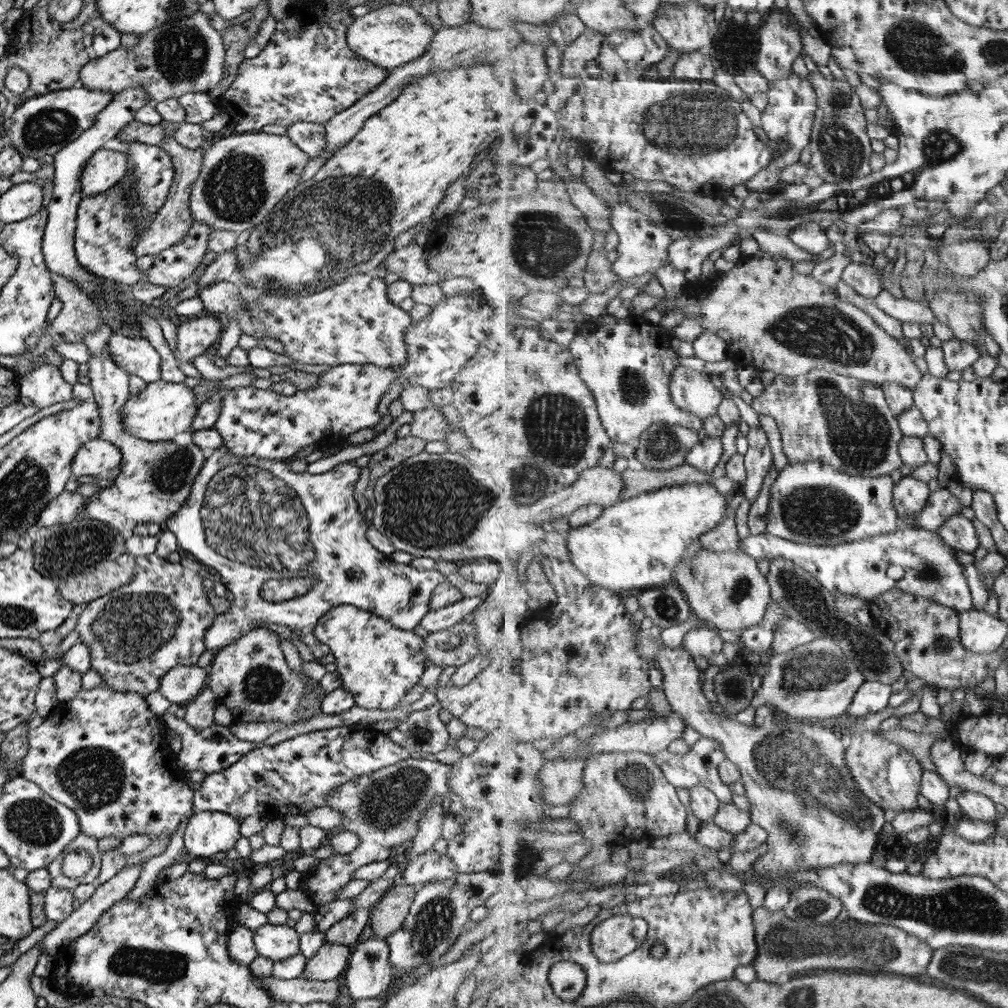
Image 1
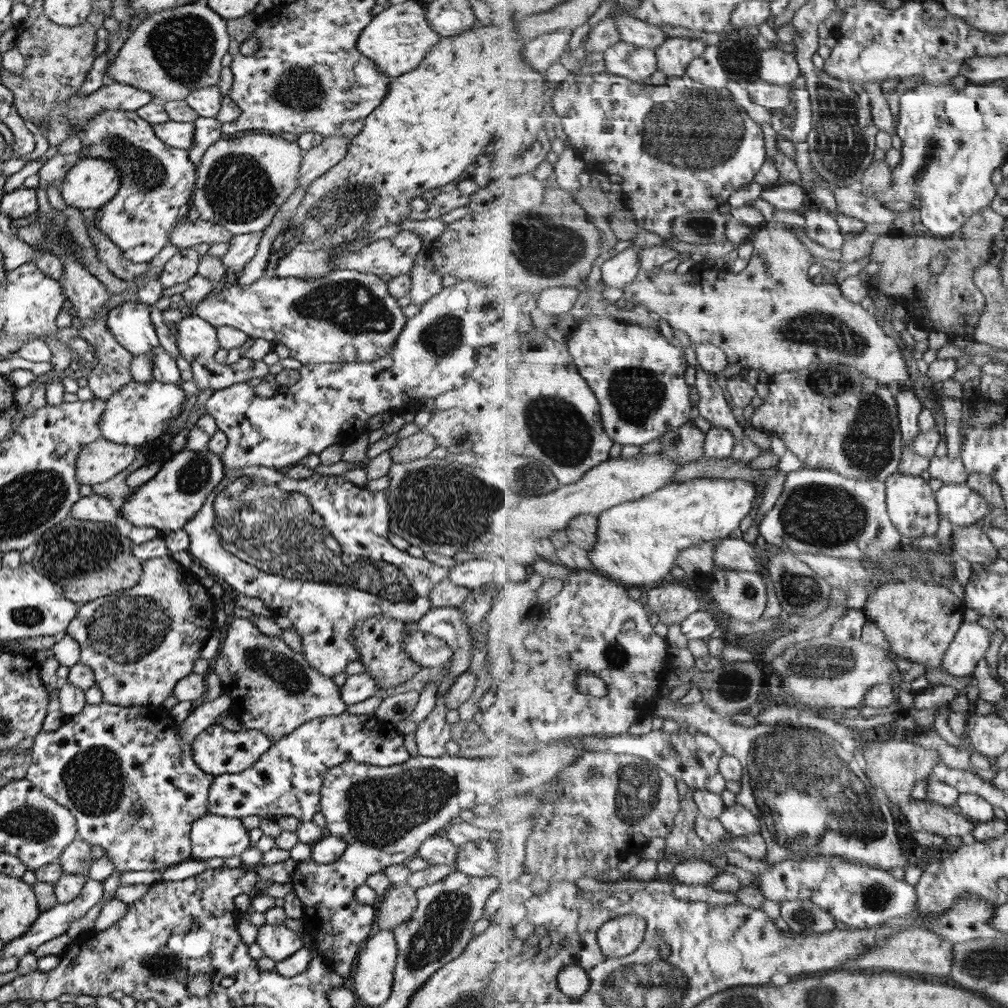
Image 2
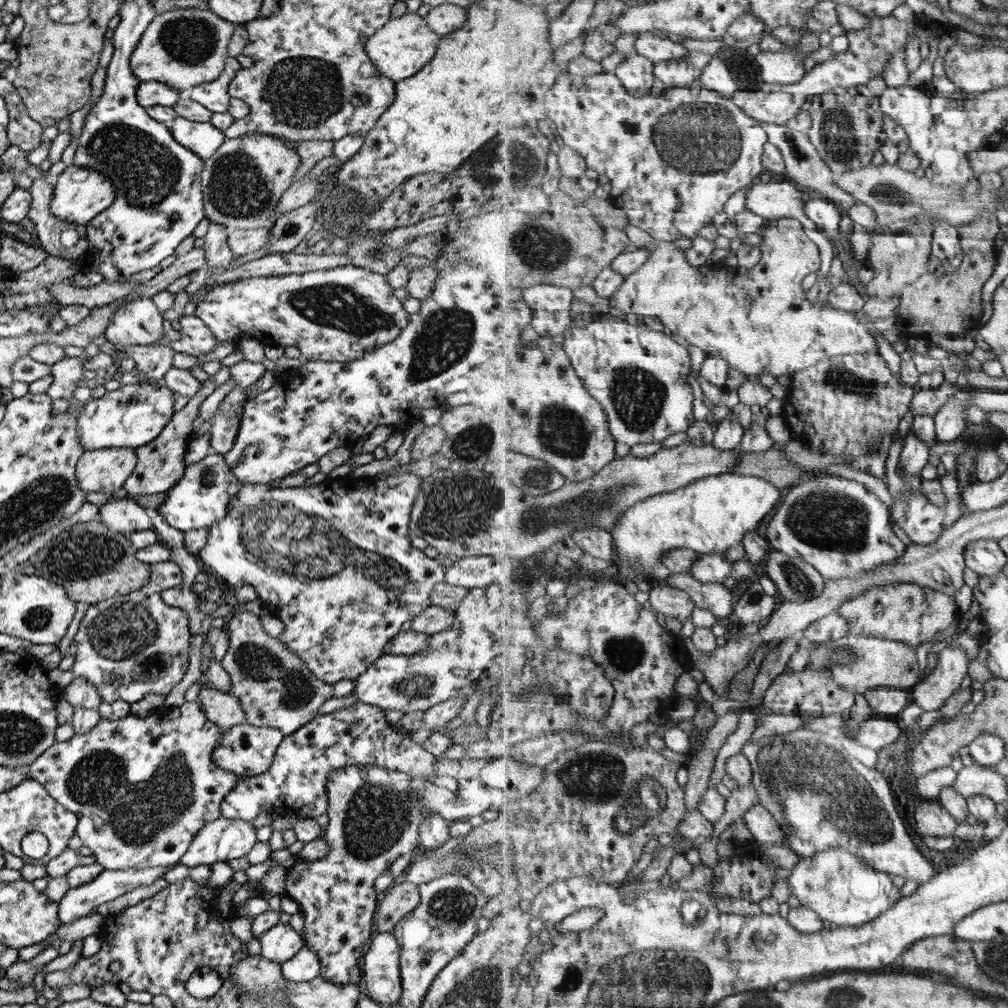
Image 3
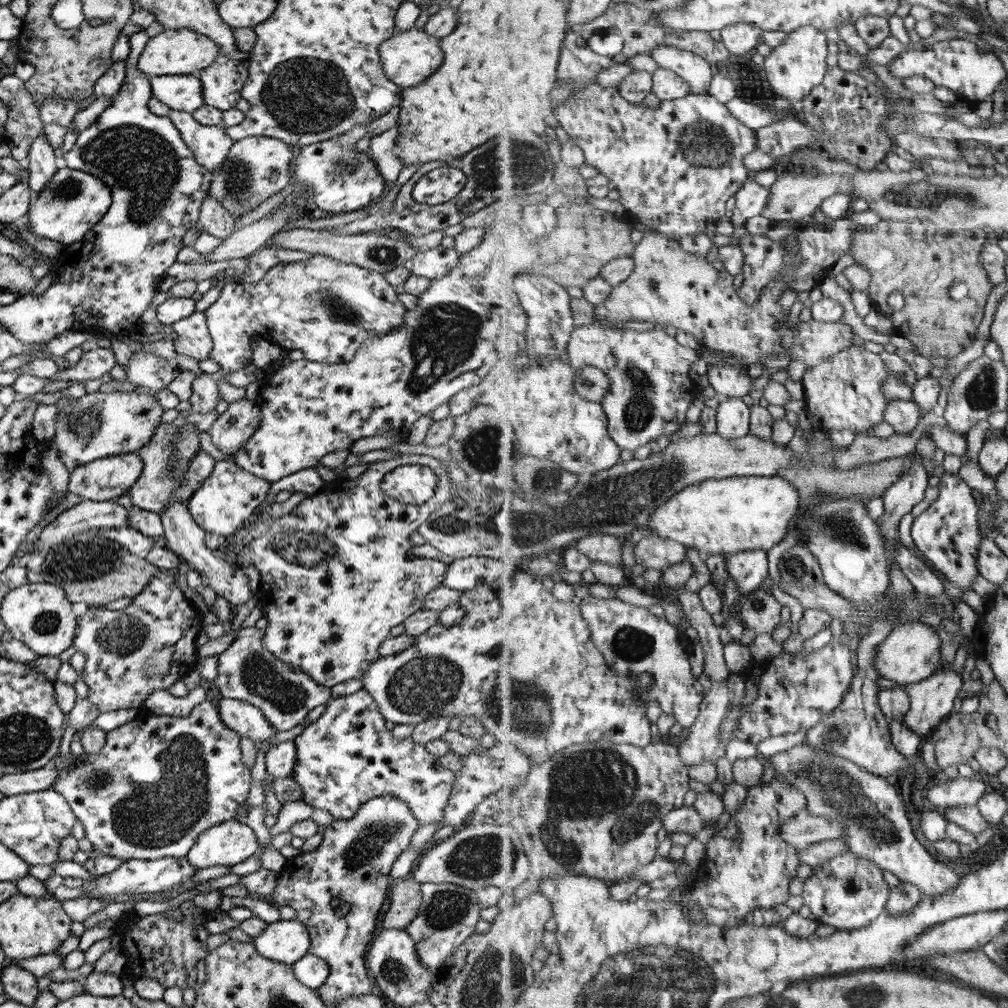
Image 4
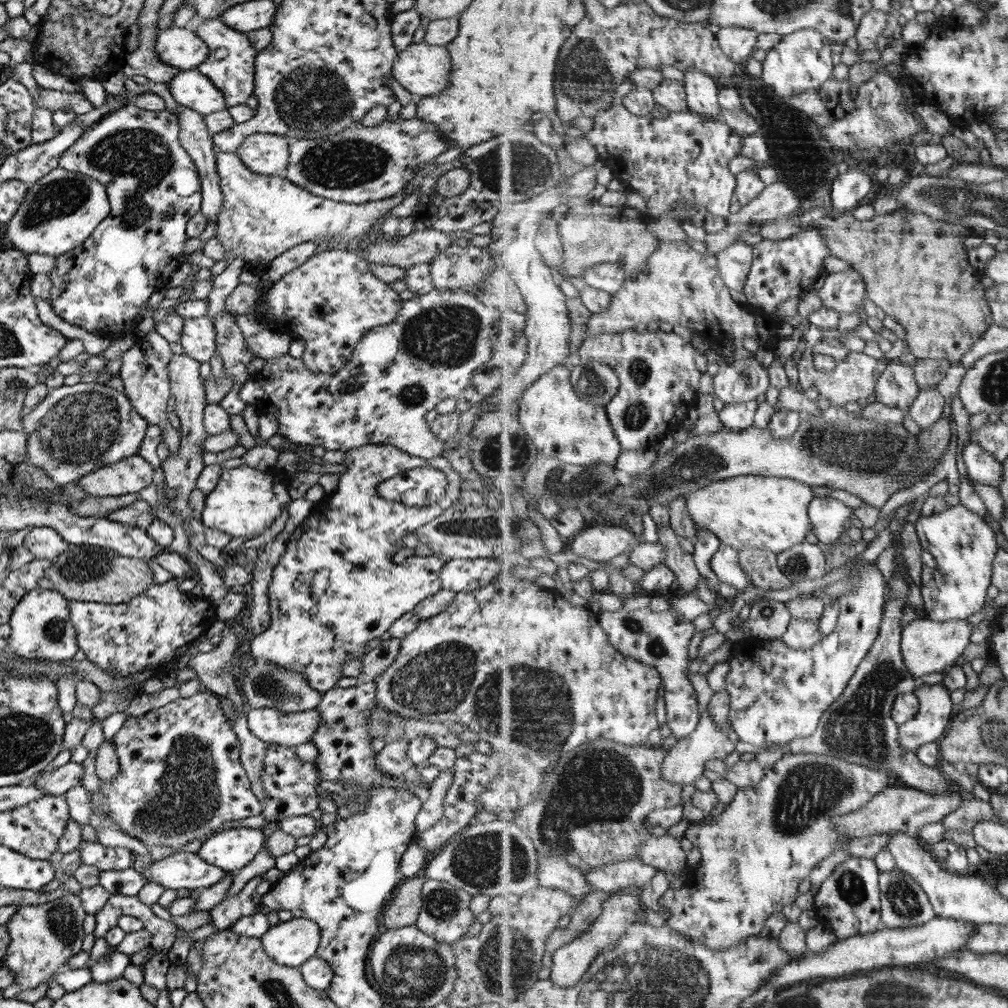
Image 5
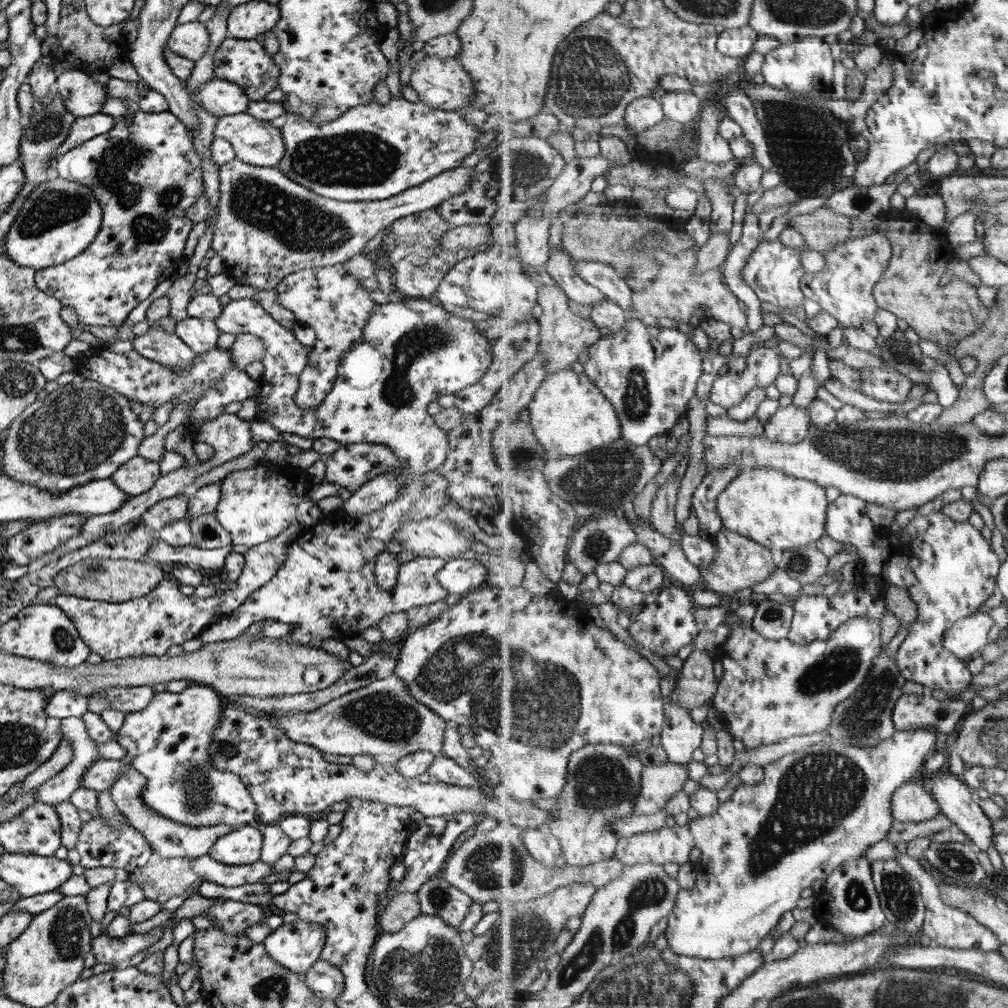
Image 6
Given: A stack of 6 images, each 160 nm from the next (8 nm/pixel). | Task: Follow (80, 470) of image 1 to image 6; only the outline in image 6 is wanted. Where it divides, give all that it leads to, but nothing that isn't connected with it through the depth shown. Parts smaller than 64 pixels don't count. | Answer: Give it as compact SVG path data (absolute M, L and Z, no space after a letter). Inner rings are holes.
M135 455L124 462L109 478L129 497L147 492L160 477L158 463Z

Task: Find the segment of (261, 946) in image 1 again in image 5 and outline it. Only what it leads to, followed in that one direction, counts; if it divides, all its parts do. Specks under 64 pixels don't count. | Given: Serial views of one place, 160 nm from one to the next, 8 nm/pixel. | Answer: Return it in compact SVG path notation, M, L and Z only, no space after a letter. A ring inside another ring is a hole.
M293 917L270 926L258 939L273 962L299 968L314 956L320 932L312 920Z

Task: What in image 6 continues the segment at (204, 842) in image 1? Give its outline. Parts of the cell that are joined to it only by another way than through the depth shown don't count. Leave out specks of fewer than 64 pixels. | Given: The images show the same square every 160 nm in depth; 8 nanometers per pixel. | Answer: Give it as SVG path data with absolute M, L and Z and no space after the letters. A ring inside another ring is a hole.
M257 824L241 825L215 839L208 856L227 866L243 866L258 862L262 834Z

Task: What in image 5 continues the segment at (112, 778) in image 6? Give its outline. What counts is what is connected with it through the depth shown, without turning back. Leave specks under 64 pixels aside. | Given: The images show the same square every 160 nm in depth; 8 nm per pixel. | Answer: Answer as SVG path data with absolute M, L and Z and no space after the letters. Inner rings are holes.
M67 762L59 768L42 771L40 776L29 779L31 786L39 791L45 791L51 795L62 795L69 788L80 785L81 776L83 776L83 765L75 764L75 762Z

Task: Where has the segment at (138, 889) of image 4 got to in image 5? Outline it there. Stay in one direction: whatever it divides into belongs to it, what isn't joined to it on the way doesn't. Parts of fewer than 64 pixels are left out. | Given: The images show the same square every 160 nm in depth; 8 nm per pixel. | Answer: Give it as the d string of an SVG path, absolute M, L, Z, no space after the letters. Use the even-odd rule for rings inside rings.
M183 851L165 856L138 872L148 882L157 882L163 888L171 890L206 889L229 873L203 862L195 853Z

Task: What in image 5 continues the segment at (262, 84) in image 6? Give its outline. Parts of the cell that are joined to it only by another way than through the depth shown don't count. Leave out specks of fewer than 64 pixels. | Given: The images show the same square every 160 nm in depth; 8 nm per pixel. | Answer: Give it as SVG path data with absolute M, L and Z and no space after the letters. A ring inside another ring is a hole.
M218 18L207 19L192 29L197 39L207 46L207 58L196 66L196 71L206 76L220 92L225 106L243 104L253 92L254 56L246 33L225 26Z

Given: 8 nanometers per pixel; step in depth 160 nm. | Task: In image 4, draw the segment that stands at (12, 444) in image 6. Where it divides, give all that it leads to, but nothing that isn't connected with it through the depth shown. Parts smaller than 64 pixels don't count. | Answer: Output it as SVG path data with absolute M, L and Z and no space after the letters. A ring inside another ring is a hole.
M137 391L85 393L81 397L65 401L65 404L57 402L57 406L58 413L52 440L57 447L59 460L69 472L75 467L95 459L118 454L135 453L141 446L149 442L155 429L160 426L161 412L163 412L157 400L152 396Z

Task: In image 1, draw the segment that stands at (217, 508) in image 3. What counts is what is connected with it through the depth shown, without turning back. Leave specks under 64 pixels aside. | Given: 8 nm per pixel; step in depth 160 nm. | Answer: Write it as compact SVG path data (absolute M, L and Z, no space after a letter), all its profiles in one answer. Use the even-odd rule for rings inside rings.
M101 320L98 330L88 332L81 342L89 349L90 357L86 362L89 388L92 391L90 401L96 405L97 438L110 442L121 452L119 473L111 480L111 486L100 488L95 494L86 497L81 519L103 522L124 537L129 536L135 526L155 523L164 528L167 520L180 509L190 495L192 482L200 471L206 457L193 443L179 446L173 441L153 441L138 439L124 429L120 419L122 408L128 399L128 375L121 371L106 352L108 338L113 334Z

